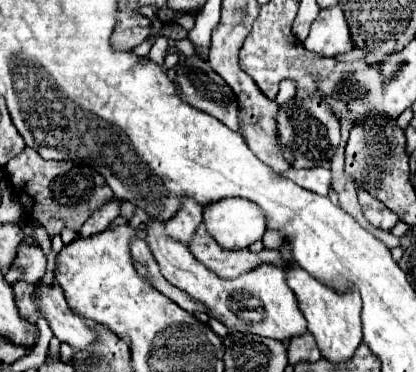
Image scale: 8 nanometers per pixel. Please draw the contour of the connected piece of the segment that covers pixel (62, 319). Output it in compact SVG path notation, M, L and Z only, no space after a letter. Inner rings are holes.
M39 286L37 300L39 300L39 310L45 314L53 334L61 342L69 344L75 350L89 350L89 346L95 344L97 332L85 322L83 316L75 314L65 304L65 296L59 286L49 286L49 288Z

